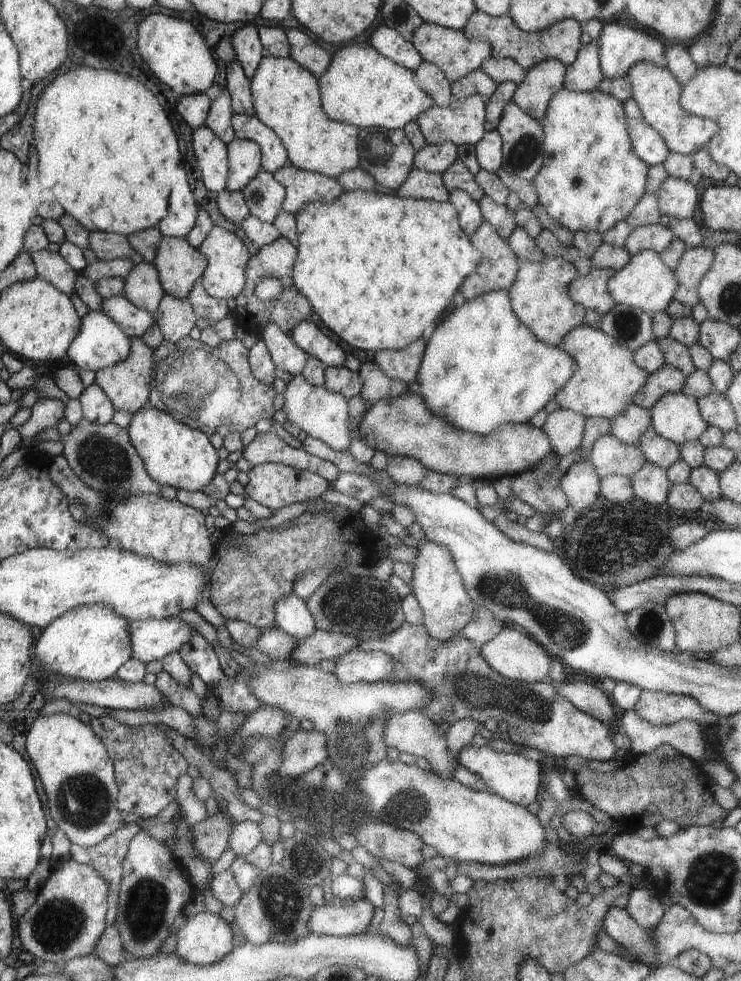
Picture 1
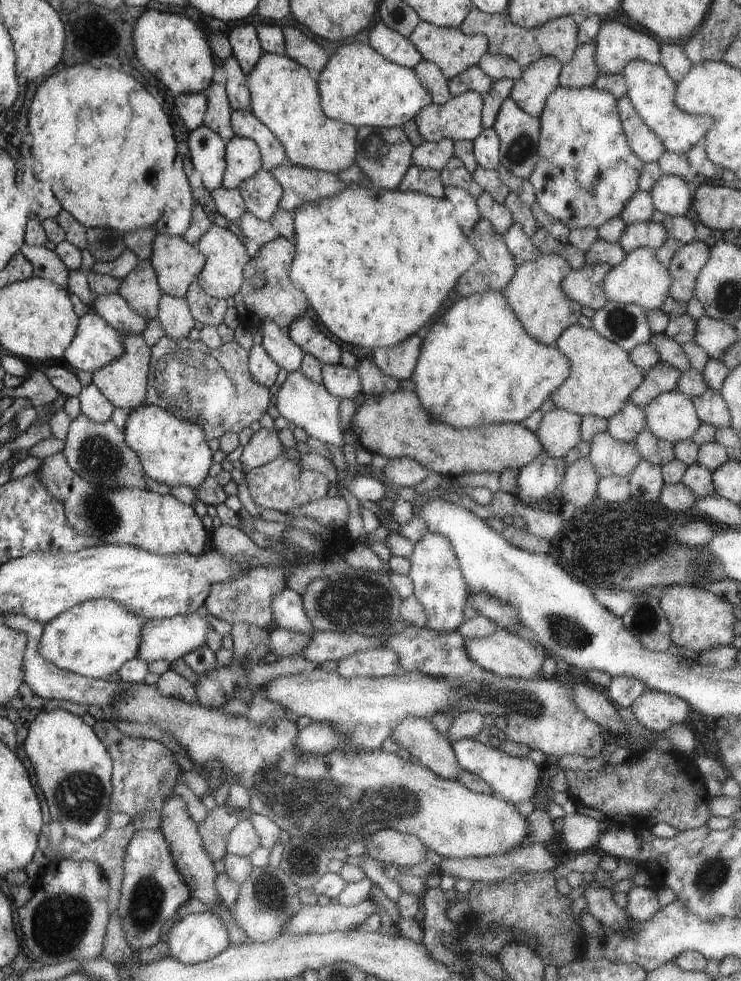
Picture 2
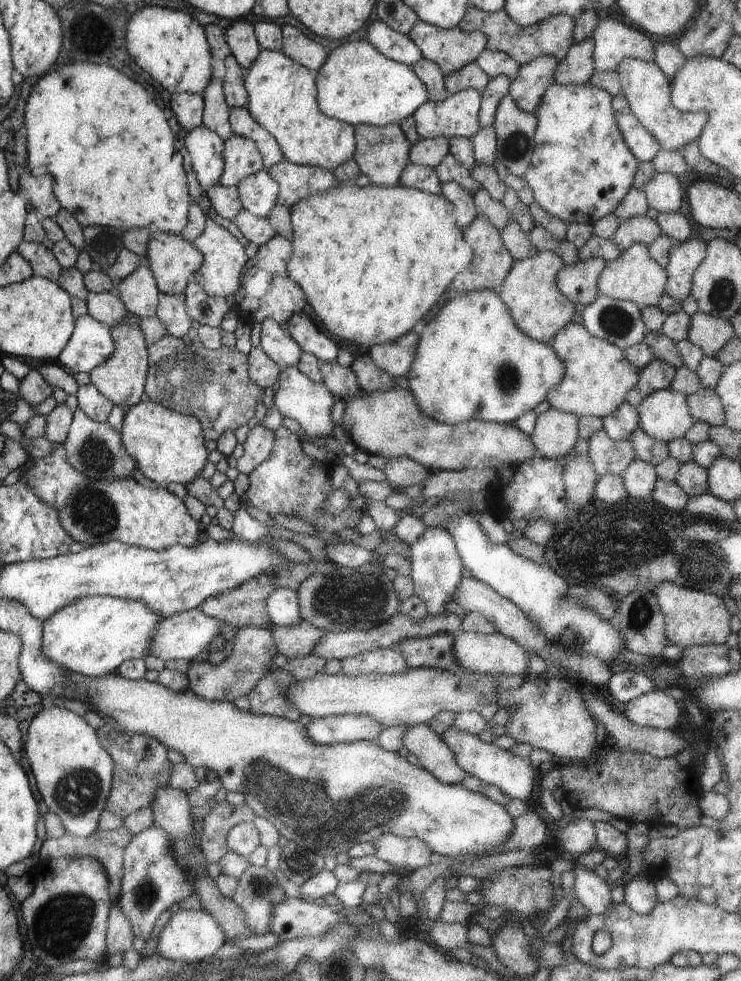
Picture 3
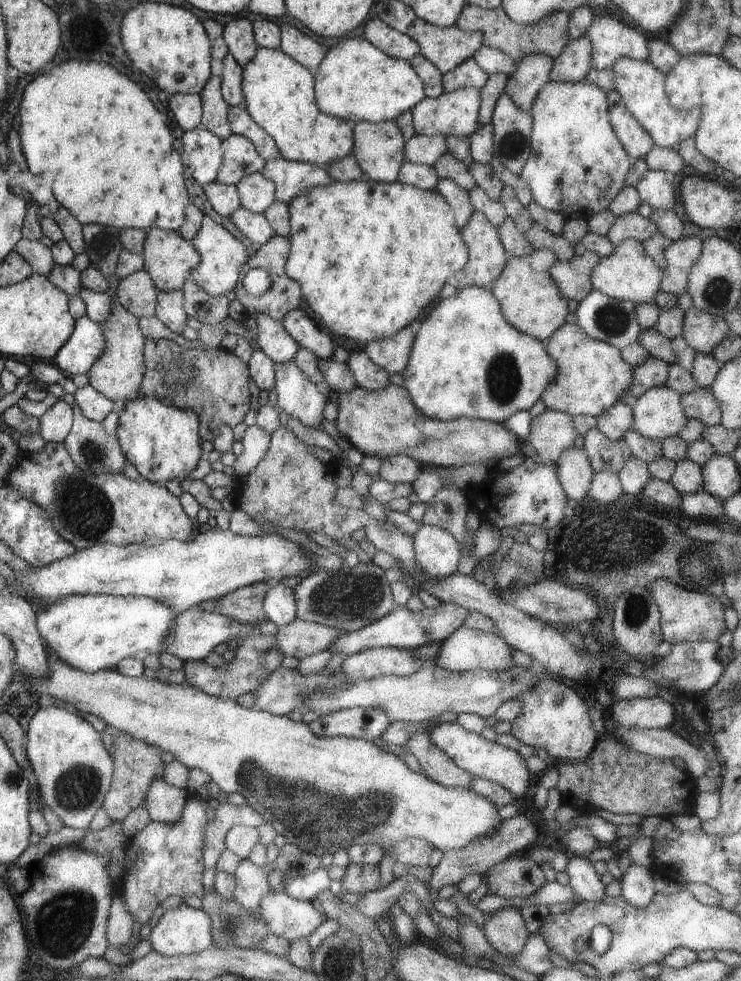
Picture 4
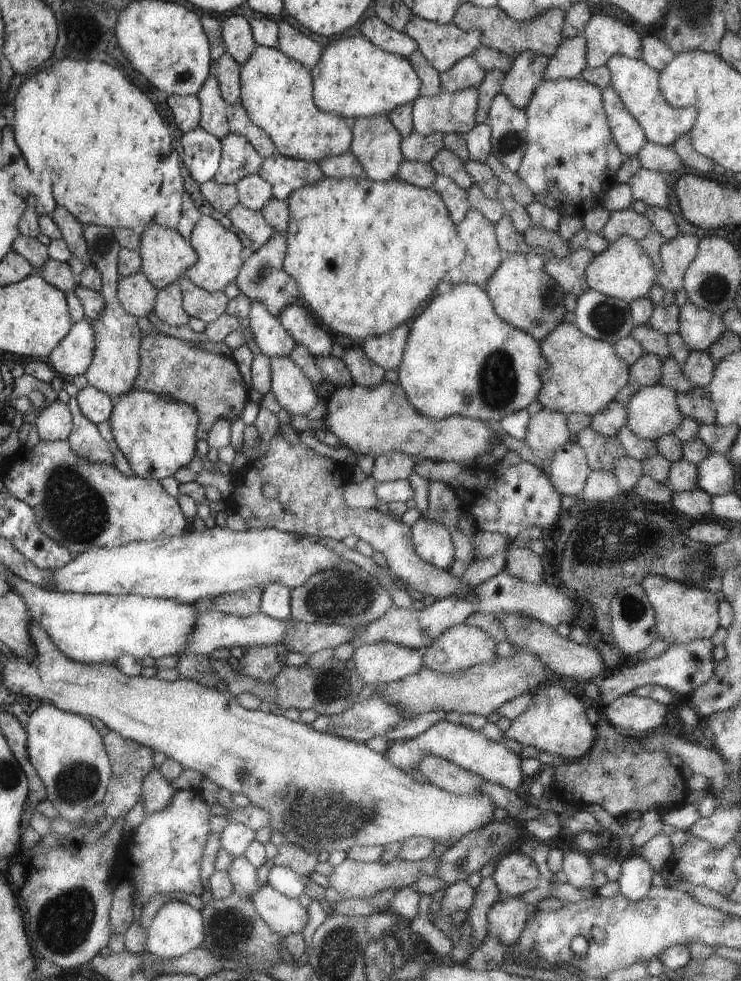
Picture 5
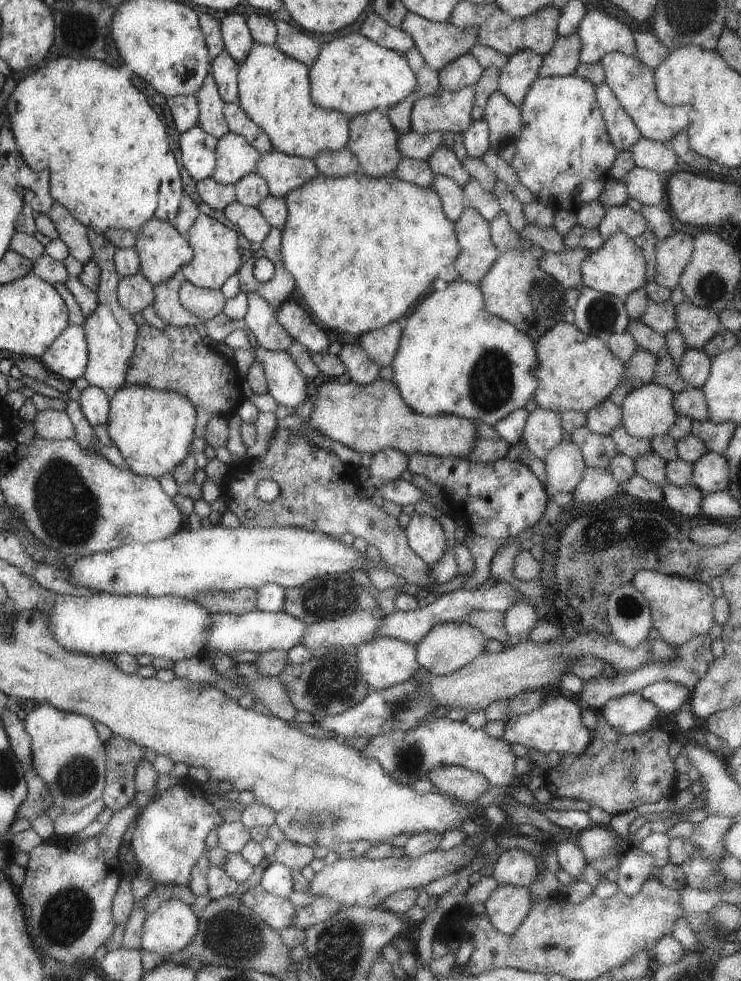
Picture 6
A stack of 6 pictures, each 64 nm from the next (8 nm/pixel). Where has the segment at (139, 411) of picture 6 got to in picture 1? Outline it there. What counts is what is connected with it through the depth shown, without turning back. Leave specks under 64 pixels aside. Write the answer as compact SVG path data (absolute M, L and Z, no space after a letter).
M142 408L134 414L127 429L130 441L145 462L149 476L159 485L197 492L206 488L206 484L210 484L217 475L220 458L218 450L209 440L209 435L170 416L165 410Z

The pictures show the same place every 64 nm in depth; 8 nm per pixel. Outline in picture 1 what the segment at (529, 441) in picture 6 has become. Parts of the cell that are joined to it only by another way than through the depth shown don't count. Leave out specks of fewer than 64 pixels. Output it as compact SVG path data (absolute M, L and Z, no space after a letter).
M560 409L548 414L542 430L550 438L554 454L558 458L580 448L584 438L586 420L587 418L582 414L569 409Z

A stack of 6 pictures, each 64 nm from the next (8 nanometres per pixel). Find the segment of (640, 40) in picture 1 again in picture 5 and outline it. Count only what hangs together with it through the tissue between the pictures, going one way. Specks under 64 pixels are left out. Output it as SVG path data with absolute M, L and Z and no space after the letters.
M595 10L591 13L591 18L584 25L581 32L588 41L588 66L599 67L606 65L609 58L614 55L629 56L634 59L640 59L640 36L636 34L634 28L628 24L622 24L610 16L598 14Z

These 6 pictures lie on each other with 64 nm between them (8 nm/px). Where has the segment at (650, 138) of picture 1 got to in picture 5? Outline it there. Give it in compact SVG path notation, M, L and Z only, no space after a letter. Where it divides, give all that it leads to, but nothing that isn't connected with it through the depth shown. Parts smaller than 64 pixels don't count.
M610 85L602 89L601 95L606 96L606 112L610 112L609 127L614 128L613 139L618 140L618 148L622 148L627 157L637 156L637 152L648 141L644 129Z

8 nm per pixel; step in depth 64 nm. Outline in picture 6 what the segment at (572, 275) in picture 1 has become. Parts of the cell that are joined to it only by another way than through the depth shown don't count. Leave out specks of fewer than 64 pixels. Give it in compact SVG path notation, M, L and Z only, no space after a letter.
M536 245L526 249L507 250L497 258L478 286L485 299L485 308L494 316L510 321L518 329L529 333L536 342L546 331L564 321L566 289L563 284L540 267L544 251Z

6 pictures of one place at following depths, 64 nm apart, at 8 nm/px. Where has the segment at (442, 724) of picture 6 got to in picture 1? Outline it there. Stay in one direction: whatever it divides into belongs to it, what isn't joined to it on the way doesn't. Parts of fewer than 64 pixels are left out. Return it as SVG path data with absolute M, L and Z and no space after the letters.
M470 745L462 748L459 764L466 766L470 771L480 776L488 786L490 793L504 797L505 800L522 804L522 806L528 808L538 796L542 772L540 772L540 764L536 760L531 760L516 753L502 753L488 745Z

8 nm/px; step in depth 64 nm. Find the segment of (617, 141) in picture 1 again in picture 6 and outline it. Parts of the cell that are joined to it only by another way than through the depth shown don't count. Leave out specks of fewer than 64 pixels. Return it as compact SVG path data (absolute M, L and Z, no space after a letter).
M574 74L538 76L530 84L520 107L523 125L517 140L517 153L513 156L511 164L517 171L521 183L529 188L538 200L554 210L568 209L575 213L586 200L582 196L576 196L582 192L582 184L596 182L596 188L600 192L602 180L609 178L609 172L620 154L608 136L602 111L595 98L595 88L590 81Z

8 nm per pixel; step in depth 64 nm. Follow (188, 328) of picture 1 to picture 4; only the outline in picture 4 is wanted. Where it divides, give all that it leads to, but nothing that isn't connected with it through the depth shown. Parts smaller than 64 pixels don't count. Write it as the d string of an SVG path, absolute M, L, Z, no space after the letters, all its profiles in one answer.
M172 289L169 291L159 291L155 306L155 315L172 332L180 332L188 322L188 315L183 309L183 290Z

